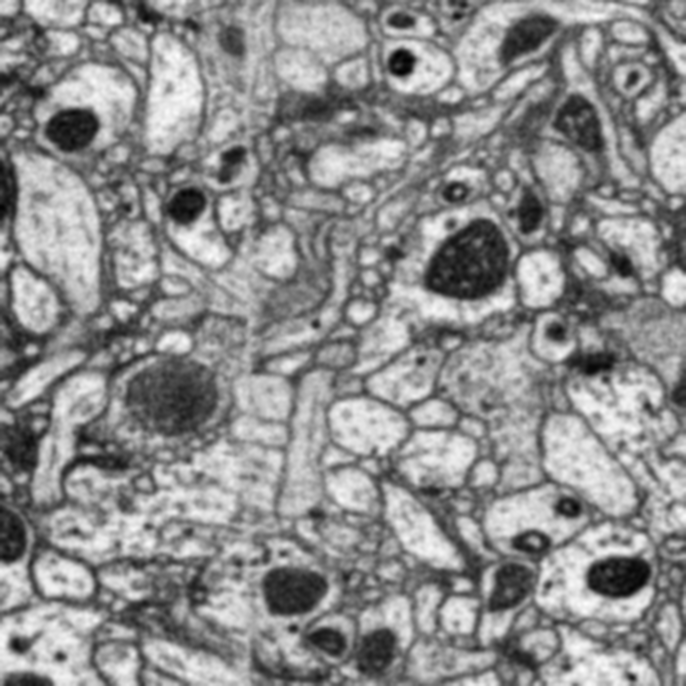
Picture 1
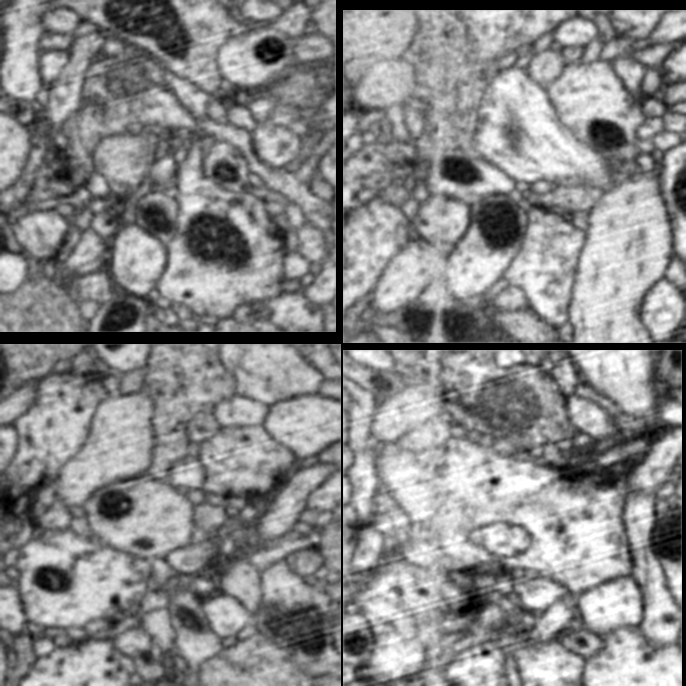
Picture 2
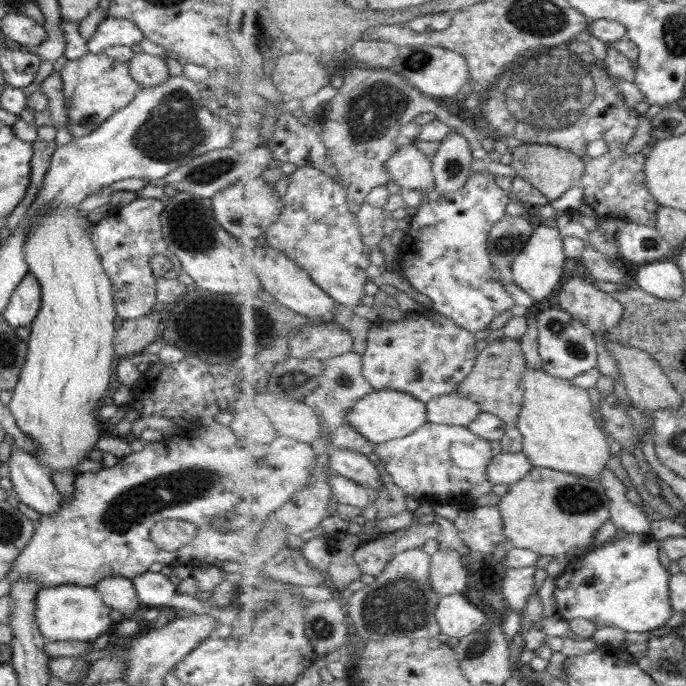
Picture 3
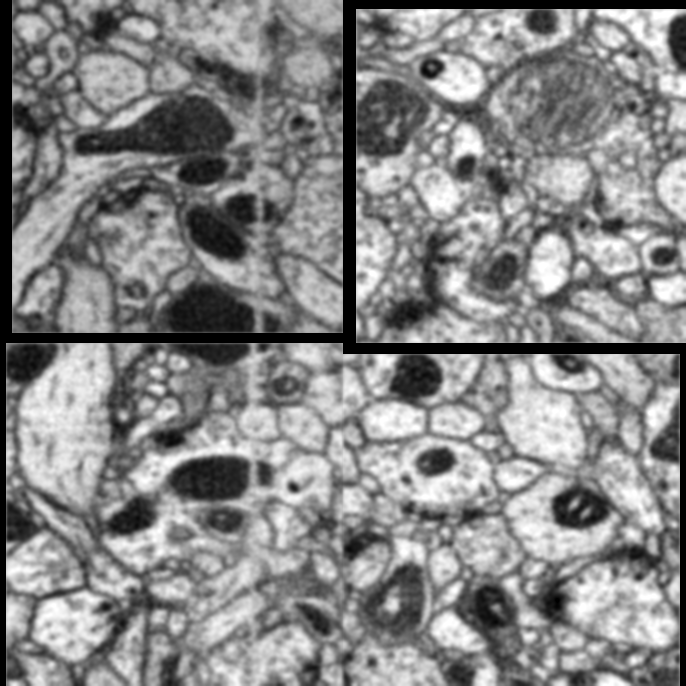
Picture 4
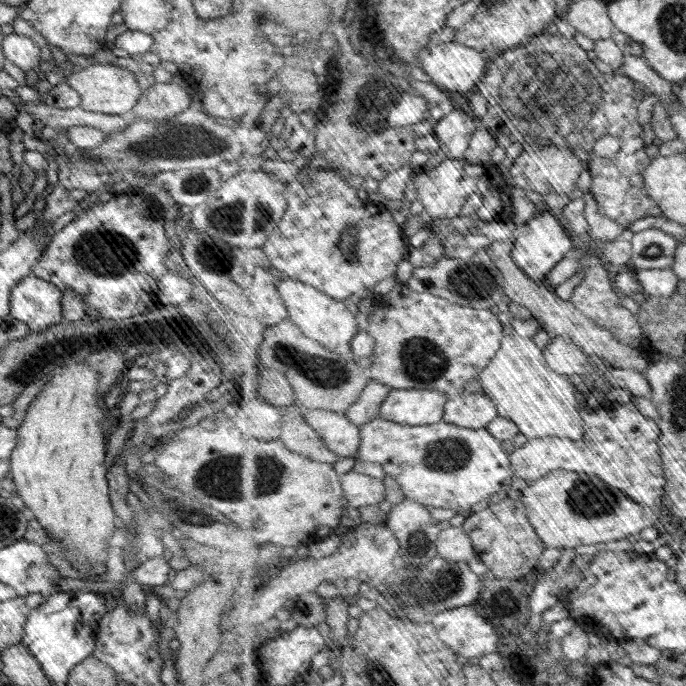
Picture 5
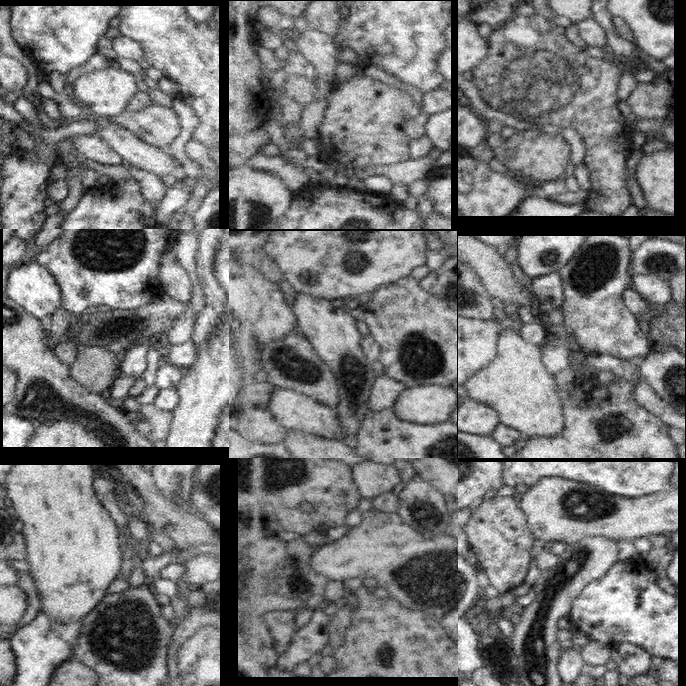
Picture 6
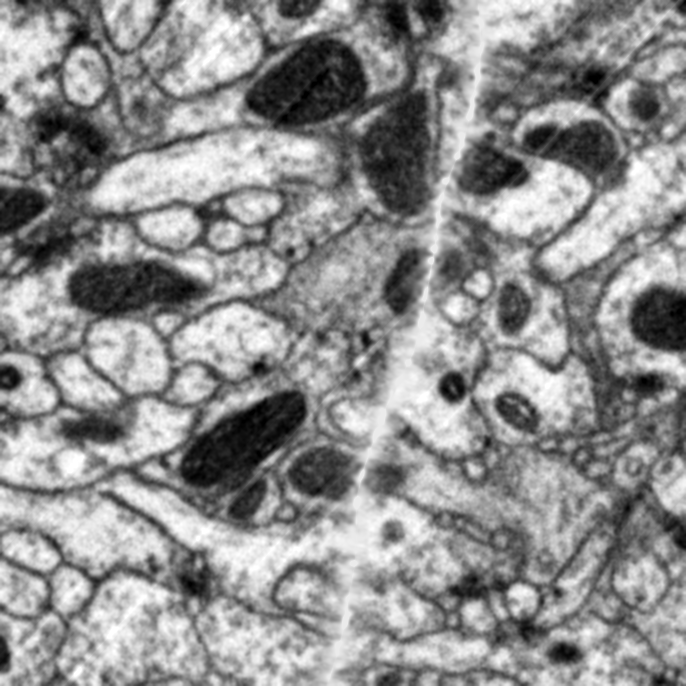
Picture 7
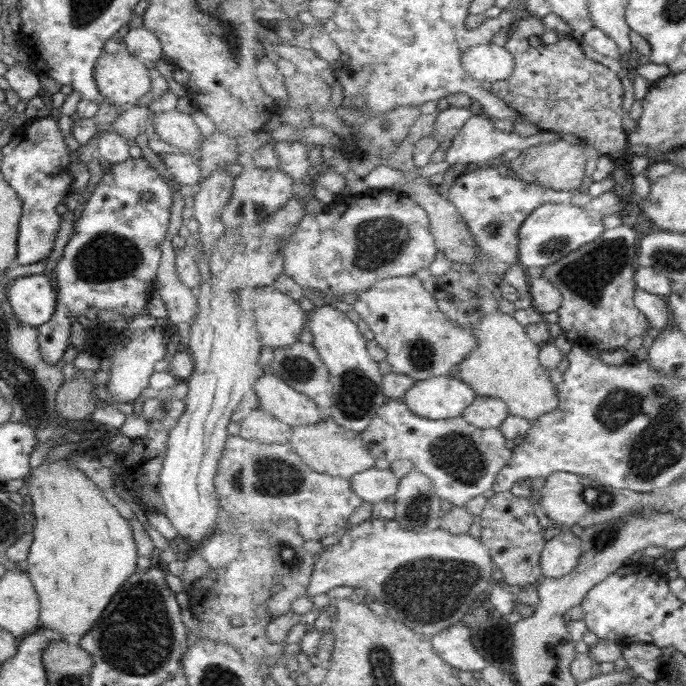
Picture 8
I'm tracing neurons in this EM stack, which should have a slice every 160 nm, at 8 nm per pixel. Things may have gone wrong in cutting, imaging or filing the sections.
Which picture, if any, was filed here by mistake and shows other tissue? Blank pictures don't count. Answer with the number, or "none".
7

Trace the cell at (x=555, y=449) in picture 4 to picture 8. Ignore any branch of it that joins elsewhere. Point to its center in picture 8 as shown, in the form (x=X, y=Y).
(x=508, y=367)

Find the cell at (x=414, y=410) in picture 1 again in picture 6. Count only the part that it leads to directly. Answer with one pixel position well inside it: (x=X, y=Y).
(x=476, y=418)

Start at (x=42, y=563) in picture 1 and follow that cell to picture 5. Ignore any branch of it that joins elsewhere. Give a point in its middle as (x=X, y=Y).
(x=61, y=632)

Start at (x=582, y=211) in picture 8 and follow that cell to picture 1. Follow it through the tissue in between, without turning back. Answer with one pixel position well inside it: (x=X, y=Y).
(x=542, y=277)

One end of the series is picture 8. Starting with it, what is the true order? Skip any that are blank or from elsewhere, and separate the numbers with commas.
8, 6, 5, 4, 3, 2, 1

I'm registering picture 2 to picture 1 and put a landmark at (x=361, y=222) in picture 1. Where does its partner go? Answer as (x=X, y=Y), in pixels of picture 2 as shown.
(x=316, y=211)

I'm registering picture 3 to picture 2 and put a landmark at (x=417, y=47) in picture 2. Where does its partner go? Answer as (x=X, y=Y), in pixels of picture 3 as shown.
(x=268, y=38)

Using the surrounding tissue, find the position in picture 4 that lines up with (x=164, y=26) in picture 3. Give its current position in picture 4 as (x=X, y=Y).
(x=175, y=16)

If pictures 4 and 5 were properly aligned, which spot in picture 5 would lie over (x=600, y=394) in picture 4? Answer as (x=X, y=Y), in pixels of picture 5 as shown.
(x=606, y=384)

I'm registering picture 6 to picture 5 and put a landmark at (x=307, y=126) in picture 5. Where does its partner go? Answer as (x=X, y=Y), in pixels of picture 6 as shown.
(x=300, y=126)

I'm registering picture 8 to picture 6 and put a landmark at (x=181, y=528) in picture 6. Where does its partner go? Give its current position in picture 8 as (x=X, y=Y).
(x=190, y=521)

